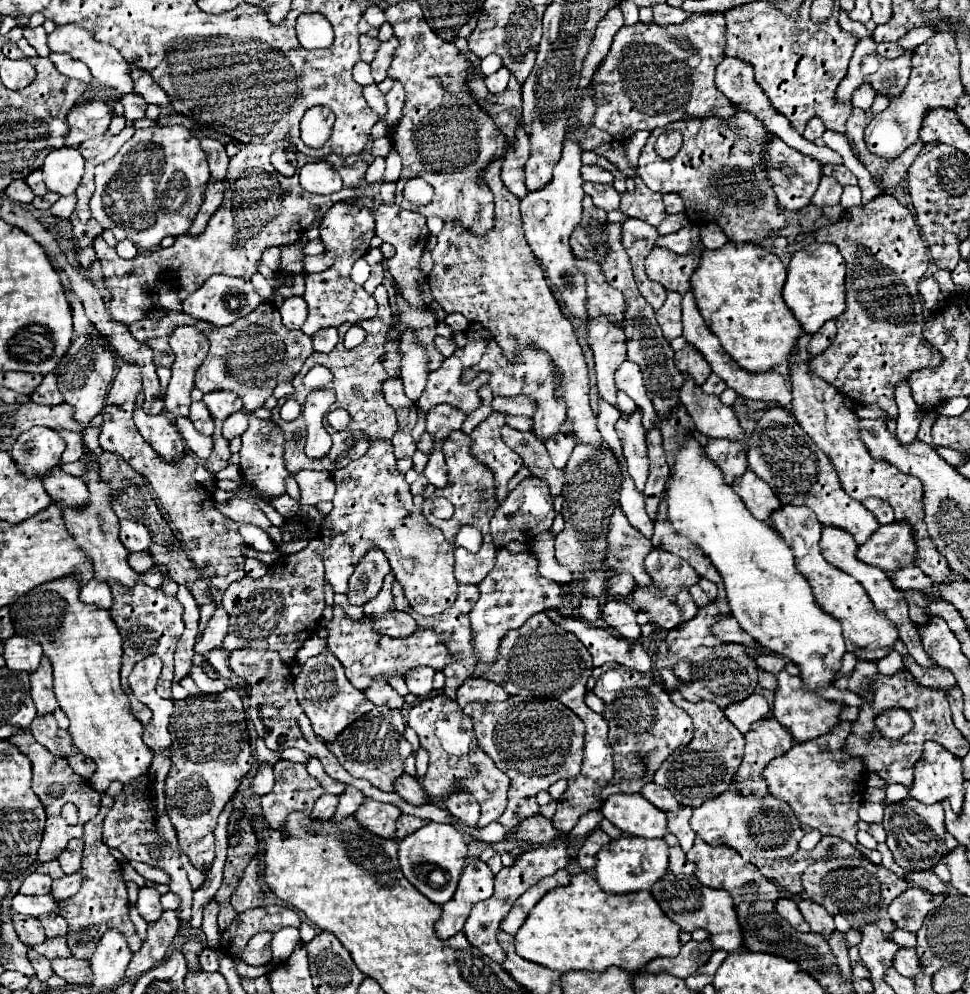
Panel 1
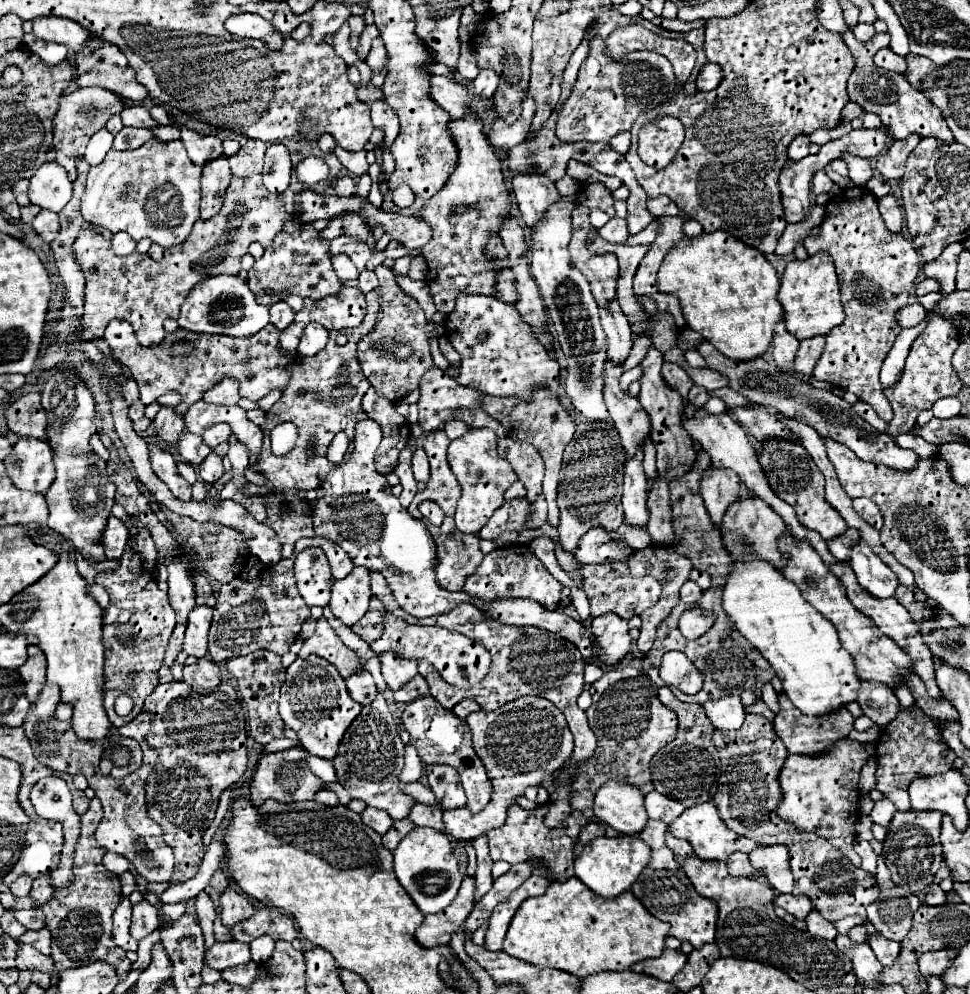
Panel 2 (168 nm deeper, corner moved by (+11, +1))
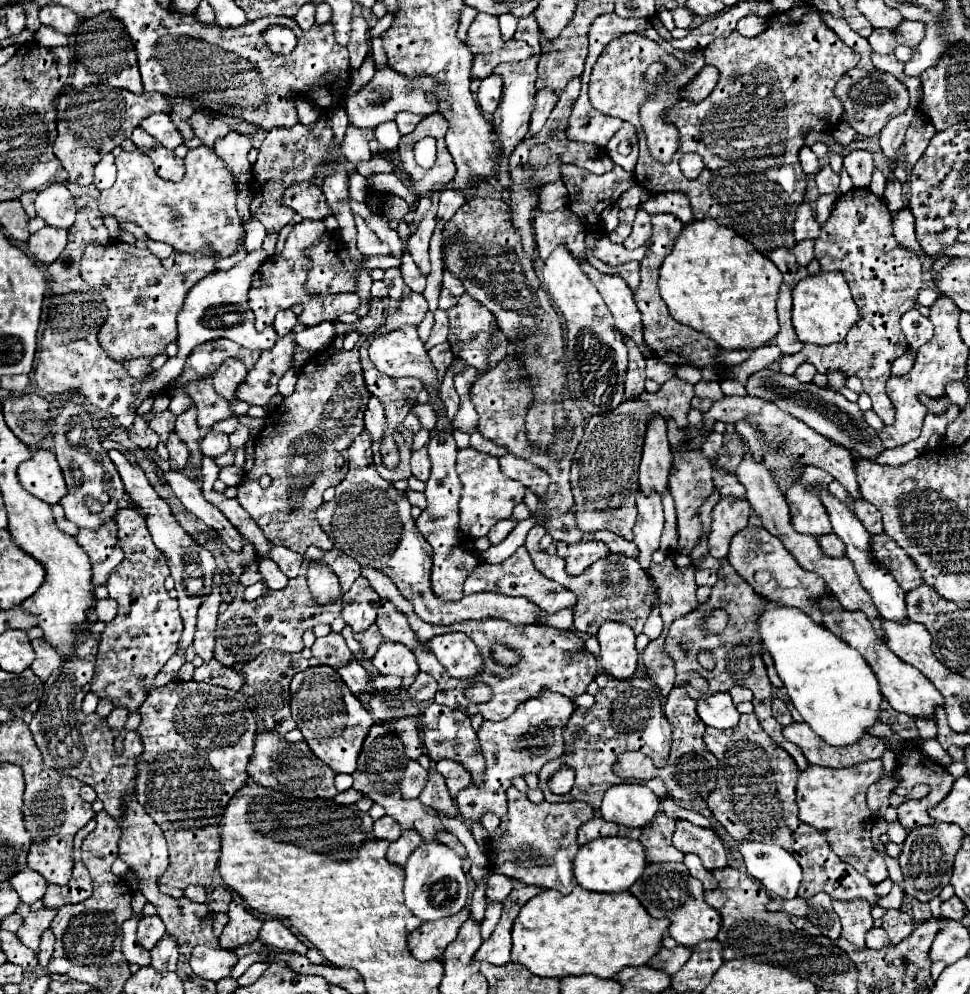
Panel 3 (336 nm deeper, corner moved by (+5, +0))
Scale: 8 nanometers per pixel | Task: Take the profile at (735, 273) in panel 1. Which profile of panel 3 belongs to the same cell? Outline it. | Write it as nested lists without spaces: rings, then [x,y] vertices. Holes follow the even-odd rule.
[[[704,216],[704,220],[694,220],[682,228],[672,252],[666,256],[660,268],[660,296],[666,302],[672,318],[694,328],[696,332],[706,334],[724,350],[754,350],[768,344],[778,334],[776,300],[780,284],[780,270],[766,256],[756,252],[748,240],[738,236],[726,224],[714,224],[710,216]]]

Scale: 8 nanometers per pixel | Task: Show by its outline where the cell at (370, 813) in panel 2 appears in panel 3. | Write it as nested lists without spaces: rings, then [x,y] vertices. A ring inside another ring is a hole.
[[[384,816],[374,822],[374,836],[380,840],[394,842],[400,838],[400,834],[402,834],[402,828],[400,828],[400,824],[396,824],[396,820],[392,816]]]

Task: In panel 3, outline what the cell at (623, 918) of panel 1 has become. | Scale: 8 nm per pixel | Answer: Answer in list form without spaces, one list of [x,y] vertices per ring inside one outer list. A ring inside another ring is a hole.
[[[576,886],[570,894],[544,890],[524,904],[514,920],[512,928],[512,962],[522,964],[532,974],[542,978],[564,978],[592,974],[598,978],[612,978],[626,966],[646,964],[662,946],[662,934],[668,928],[668,920],[652,918],[644,906],[630,894],[598,894]]]

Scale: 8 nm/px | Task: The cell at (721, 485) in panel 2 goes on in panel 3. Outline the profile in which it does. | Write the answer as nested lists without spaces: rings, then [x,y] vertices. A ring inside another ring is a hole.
[[[720,498],[712,510],[712,532],[708,536],[710,554],[714,558],[726,558],[730,540],[746,528],[750,516],[750,504],[738,498]]]

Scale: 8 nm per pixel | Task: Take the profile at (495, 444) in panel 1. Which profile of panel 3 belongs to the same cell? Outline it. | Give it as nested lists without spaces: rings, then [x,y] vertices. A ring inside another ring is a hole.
[[[474,448],[460,450],[456,470],[462,482],[462,496],[460,496],[460,532],[462,534],[470,538],[480,538],[480,536],[486,536],[488,530],[498,520],[512,518],[512,512],[516,504],[522,502],[526,488],[520,482],[504,476],[494,456],[476,452]]]

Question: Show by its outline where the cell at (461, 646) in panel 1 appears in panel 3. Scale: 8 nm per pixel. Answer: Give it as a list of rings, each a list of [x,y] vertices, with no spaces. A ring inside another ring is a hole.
[[[362,568],[362,576],[370,582],[370,586],[378,592],[380,598],[392,600],[392,604],[400,612],[404,612],[408,616],[410,628],[414,630],[414,634],[416,634],[416,638],[420,642],[412,650],[416,660],[418,660],[418,666],[420,666],[420,670],[430,672],[436,678],[436,682],[438,682],[438,692],[434,696],[436,704],[444,704],[448,708],[462,710],[468,716],[482,714],[484,720],[502,720],[502,718],[508,718],[516,710],[518,704],[522,704],[524,700],[534,698],[534,696],[538,696],[540,692],[546,692],[546,690],[560,692],[562,696],[574,700],[578,694],[586,692],[588,684],[598,674],[596,658],[586,650],[584,640],[576,632],[548,628],[548,626],[538,626],[538,624],[508,624],[508,620],[498,620],[498,618],[466,620],[466,622],[452,624],[452,626],[434,626],[434,624],[428,624],[428,622],[424,622],[424,620],[420,620],[416,616],[412,604],[398,592],[398,588],[394,586],[394,582],[388,576],[384,576],[382,572],[378,572],[374,568]],[[448,632],[464,632],[468,638],[472,638],[478,644],[480,654],[484,656],[484,668],[478,672],[478,680],[482,680],[484,684],[488,684],[492,688],[494,698],[490,702],[486,702],[486,704],[472,704],[470,700],[466,700],[464,694],[462,694],[464,688],[454,688],[454,678],[452,678],[452,684],[448,682],[450,678],[448,678],[446,670],[442,666],[436,666],[438,660],[434,658],[430,648],[424,646],[432,636],[440,636],[440,634],[448,634]],[[494,642],[504,642],[510,648],[516,648],[516,652],[522,656],[520,664],[510,666],[510,668],[496,664],[492,660],[492,656],[490,656],[490,644],[494,644]]]

